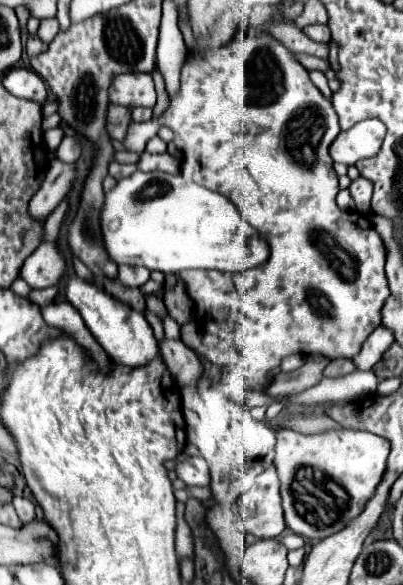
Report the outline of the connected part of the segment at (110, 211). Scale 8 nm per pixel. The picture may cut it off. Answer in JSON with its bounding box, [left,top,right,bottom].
[101,170,269,274]

